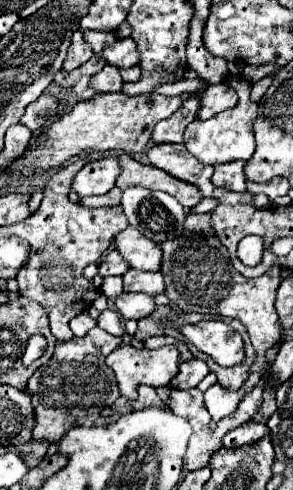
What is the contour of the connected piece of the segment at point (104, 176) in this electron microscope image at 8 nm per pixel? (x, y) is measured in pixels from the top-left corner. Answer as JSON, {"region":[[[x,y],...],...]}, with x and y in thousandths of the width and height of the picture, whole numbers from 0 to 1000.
{"region":[[[352,322],[304,331],[263,351],[263,367],[249,371],[249,392],[263,392],[276,404],[324,400],[324,396],[365,396],[399,363],[413,355],[413,335],[399,322]]]}

